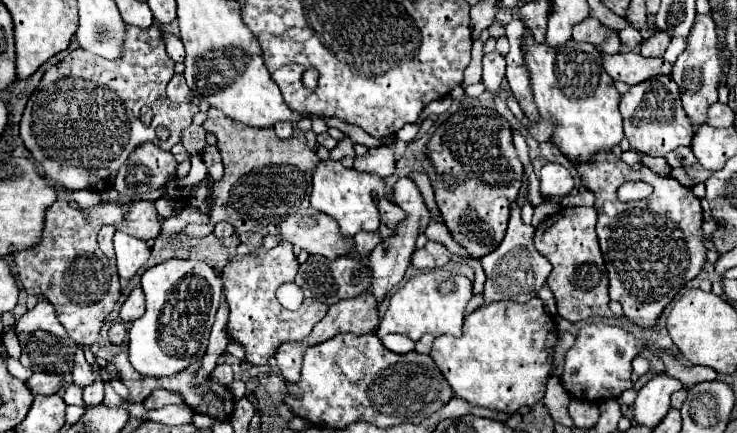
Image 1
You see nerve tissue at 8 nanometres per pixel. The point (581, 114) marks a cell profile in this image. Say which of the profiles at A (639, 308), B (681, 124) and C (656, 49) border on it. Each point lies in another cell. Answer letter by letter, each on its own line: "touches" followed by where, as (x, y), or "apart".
A: touches (594, 158)
B: touches (621, 116)
C: apart

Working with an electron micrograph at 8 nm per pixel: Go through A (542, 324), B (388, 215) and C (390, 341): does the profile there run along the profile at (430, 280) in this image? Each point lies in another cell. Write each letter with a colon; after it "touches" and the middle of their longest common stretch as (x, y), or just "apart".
A: touches (454, 334)
B: apart
C: touches (399, 333)

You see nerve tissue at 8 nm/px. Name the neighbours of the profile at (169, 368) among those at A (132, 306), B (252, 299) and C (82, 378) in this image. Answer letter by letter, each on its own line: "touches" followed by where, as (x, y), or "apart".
A: touches (145, 305)
B: touches (222, 285)
C: apart

